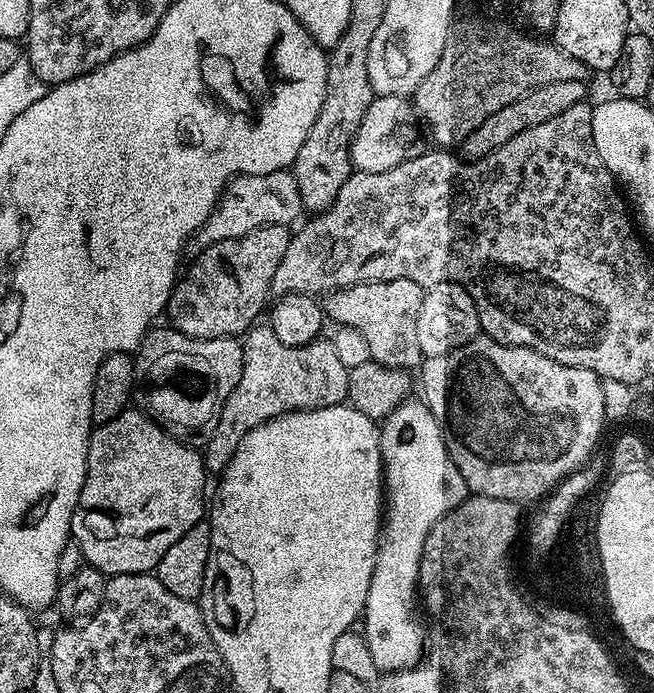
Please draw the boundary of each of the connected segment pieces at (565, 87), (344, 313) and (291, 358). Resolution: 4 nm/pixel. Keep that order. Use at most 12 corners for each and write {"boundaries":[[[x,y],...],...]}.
{"boundaries":[[[583,80],[546,82],[498,114],[462,145],[474,161],[522,130],[585,103]],[[409,280],[331,293],[329,321],[366,338],[373,361],[422,360],[425,291]],[[271,327],[243,337],[238,386],[203,449],[223,473],[244,435],[345,403],[349,368],[331,339],[282,346]]]}

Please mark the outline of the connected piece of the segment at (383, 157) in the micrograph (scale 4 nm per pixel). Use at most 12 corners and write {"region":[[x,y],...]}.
{"region":[[376,96],[348,157],[366,174],[413,151],[418,117],[409,97]]}

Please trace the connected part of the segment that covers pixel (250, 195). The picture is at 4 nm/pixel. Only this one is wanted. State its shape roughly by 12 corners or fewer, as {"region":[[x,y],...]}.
{"region":[[291,171],[237,176],[201,245],[292,226],[303,208]]}

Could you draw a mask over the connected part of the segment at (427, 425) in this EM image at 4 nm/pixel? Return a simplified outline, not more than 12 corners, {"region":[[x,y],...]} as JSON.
{"region":[[416,398],[383,421],[386,519],[362,617],[381,673],[419,664],[432,525],[469,495]]}

